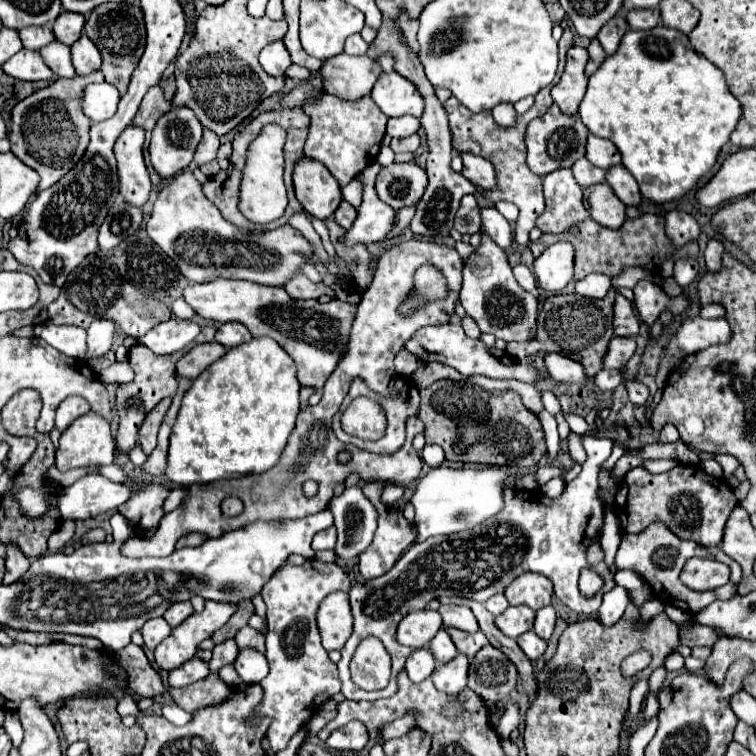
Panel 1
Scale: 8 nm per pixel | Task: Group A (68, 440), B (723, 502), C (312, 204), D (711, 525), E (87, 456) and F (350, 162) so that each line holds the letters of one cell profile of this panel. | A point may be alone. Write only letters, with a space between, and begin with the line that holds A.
A E
B D
C
F

